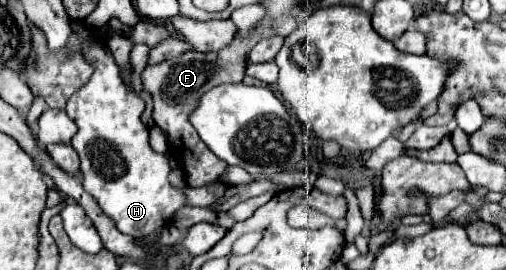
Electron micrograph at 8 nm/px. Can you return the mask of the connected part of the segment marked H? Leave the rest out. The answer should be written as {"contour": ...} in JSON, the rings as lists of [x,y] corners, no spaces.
{"contour":[[[83,39],[81,53],[95,71],[89,83],[71,95],[65,111],[79,127],[71,145],[81,157],[83,187],[95,197],[103,213],[115,221],[121,233],[135,239],[155,237],[187,205],[185,191],[169,183],[169,157],[149,147],[149,129],[139,119],[145,101],[125,87],[111,51],[99,47],[95,41]]]}

